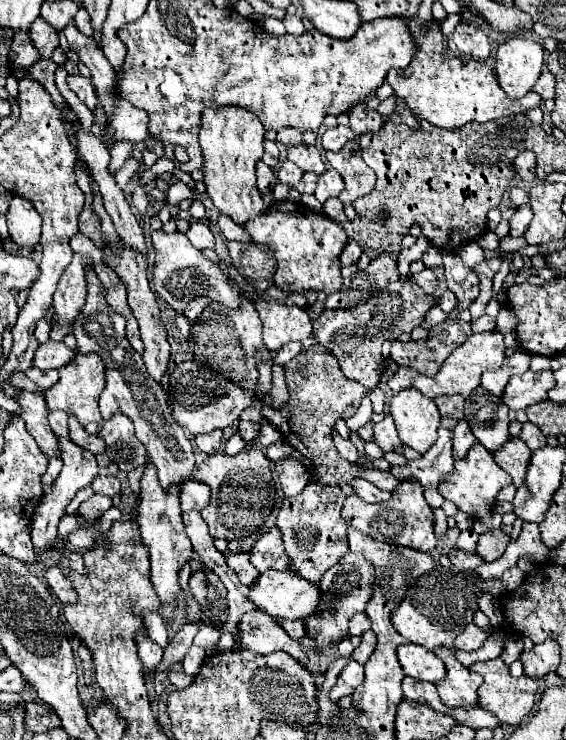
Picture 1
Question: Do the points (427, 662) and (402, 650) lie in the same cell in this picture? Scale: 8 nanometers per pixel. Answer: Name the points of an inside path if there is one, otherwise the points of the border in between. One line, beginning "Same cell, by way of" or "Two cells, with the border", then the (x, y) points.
Same cell, by way of (415, 657)

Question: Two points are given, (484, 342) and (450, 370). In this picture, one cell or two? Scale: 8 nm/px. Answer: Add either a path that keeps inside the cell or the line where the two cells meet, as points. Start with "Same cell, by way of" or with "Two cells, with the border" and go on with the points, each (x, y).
Same cell, by way of (470, 360)

